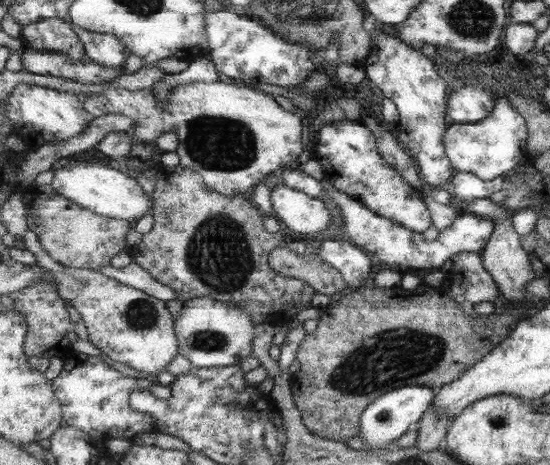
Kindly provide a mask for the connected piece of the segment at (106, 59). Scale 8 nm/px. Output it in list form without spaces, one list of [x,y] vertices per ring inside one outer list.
[[[75,25],[74,29],[85,44],[87,56],[102,66],[122,66],[133,54],[115,34],[90,32],[80,25]]]

